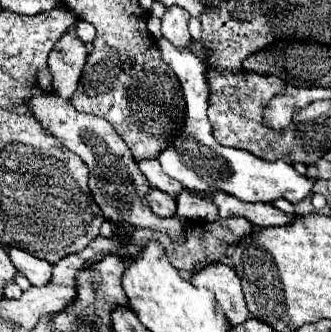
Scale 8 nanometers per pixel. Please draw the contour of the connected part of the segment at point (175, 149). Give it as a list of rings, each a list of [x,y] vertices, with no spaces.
[[[158,38],[158,48],[162,52],[162,60],[174,70],[182,86],[184,98],[184,114],[182,114],[182,128],[174,136],[172,144],[168,144],[160,154],[158,162],[162,170],[182,182],[184,188],[206,192],[206,190],[222,190],[232,194],[244,202],[272,202],[276,198],[284,198],[292,204],[306,198],[314,186],[310,178],[300,176],[290,164],[286,162],[266,162],[246,150],[240,148],[226,148],[216,142],[212,136],[212,126],[206,116],[206,102],[208,102],[208,86],[204,76],[204,64],[198,56],[190,54],[190,50],[178,50],[166,42],[166,38]]]

